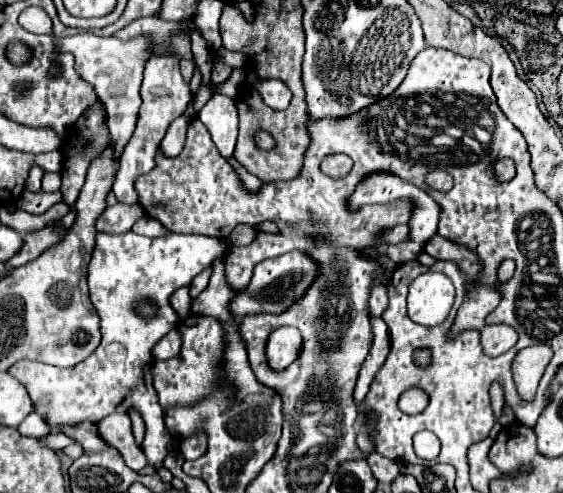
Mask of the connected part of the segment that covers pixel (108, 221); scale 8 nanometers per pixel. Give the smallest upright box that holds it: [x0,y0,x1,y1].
[97,203,145,233]

